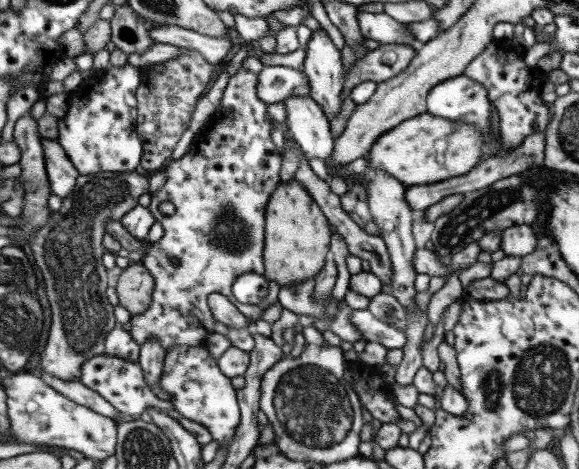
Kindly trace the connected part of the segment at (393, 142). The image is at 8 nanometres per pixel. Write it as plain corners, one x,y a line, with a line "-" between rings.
427,112
410,117
379,136
366,155
372,168
380,168
404,186
434,184
469,173
482,154
482,132
472,124
450,122

